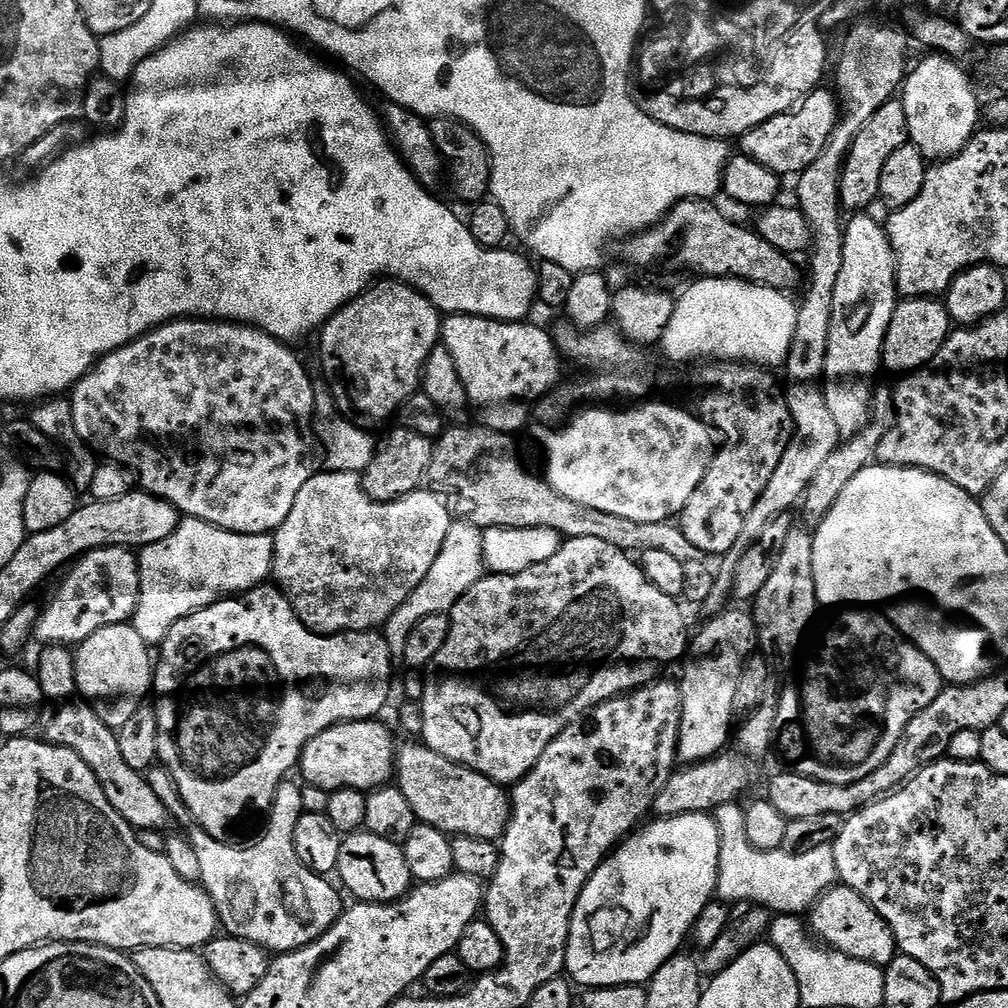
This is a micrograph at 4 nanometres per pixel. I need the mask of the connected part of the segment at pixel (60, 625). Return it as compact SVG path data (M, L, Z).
M99 548L88 552L75 561L59 580L60 585L53 590L44 608L42 604L36 618L34 636L37 641L41 640L41 645L78 646L90 638L90 634L98 634L98 630L106 626L129 623L136 612L140 562L131 548Z

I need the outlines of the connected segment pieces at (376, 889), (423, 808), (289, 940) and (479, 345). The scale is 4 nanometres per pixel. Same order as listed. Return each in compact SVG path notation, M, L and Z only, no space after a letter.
M367 830L347 833L341 839L335 875L340 876L339 883L348 887L349 894L356 896L352 898L365 904L392 904L407 896L414 884L403 847L395 840L378 838Z
M404 743L408 744L399 745L394 761L394 780L401 794L406 798L406 802L414 810L417 821L428 824L431 828L436 828L449 837L465 836L466 838L482 838L493 842L499 841L508 825L510 815L509 793L490 778L442 758L434 750L425 748L423 743Z
M297 784L280 785L266 816L268 829L264 837L249 848L224 848L224 840L215 840L202 830L186 836L196 855L199 883L216 907L219 927L227 935L257 944L269 954L305 948L321 932L327 932L342 911L337 885L306 870L306 866L298 862L298 854L294 854L294 826L298 826L298 818L305 813L302 788Z
M452 314L443 321L442 342L446 350L450 350L450 358L458 368L458 378L462 378L462 386L466 386L468 403L473 409L480 411L483 427L493 428L499 432L516 434L516 431L530 420L530 402L551 392L561 383L560 364L562 357L552 340L552 333L546 327L539 328L529 322L515 320L491 320L481 316L461 316Z

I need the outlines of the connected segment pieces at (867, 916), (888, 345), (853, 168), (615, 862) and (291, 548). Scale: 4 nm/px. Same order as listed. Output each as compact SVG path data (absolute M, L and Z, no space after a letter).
M833 886L810 909L810 932L819 943L862 962L886 966L898 955L890 926L853 888Z
M927 296L901 299L886 330L883 367L889 368L892 372L900 372L899 374L911 374L917 372L919 368L925 368L936 357L938 350L942 350L953 328L954 321L949 316L943 299Z
M894 98L882 106L862 126L858 138L850 146L847 158L844 159L844 170L840 177L840 202L845 209L849 208L849 213L860 214L880 198L880 187L882 186L882 170L886 167L886 161L890 159L890 154L898 150L898 146L909 143L908 127L906 126L906 106L903 99Z
M699 812L698 814L682 814L681 816L666 816L653 819L653 824L649 828L641 827L633 831L605 859L604 863L597 868L596 873L586 882L578 902L574 906L574 914L570 922L570 934L568 935L568 953L566 954L566 972L577 985L581 984L581 989L605 988L606 986L622 986L623 984L647 985L657 970L669 960L671 956L677 955L681 951L680 943L689 939L693 926L696 924L698 914L708 904L713 903L716 883L718 882L718 826L711 815Z
M327 470L317 471L309 476L306 486L298 490L298 498L294 498L294 507L286 517L286 522L277 528L272 541L274 542L274 562L272 563L272 576L274 577L275 587L284 593L285 598L290 602L290 606L296 611L296 616L311 630L320 636L336 636L340 632L370 632L383 629L384 625L414 594L414 590L430 574L430 566L434 566L434 558L442 548L442 542L446 540L446 530L450 530L454 517L448 511L448 505L441 497L431 490L417 490L398 498L389 504L373 504L371 498L360 488L360 477L355 472L329 472Z

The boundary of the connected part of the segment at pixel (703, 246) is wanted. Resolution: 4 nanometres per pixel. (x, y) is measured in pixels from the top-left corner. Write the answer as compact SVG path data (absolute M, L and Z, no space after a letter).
M711 199L678 201L655 226L623 241L625 262L636 268L656 268L669 260L674 267L681 268L684 272L697 272L695 275L700 278L745 280L747 284L761 284L765 290L772 288L783 293L787 293L788 288L801 287L802 268L792 261L795 259L791 255L770 246L770 242L766 242L751 227L743 228L742 225L735 224L730 217L724 216L722 209L715 208L712 203Z

